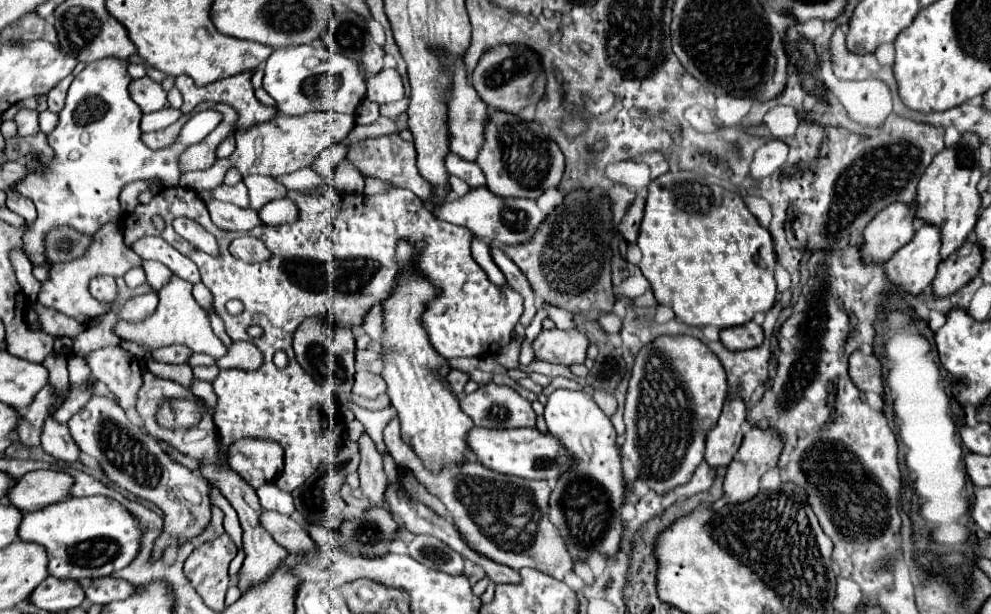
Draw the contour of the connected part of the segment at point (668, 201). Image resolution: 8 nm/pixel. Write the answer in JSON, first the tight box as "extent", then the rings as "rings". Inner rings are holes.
{"extent":[637,171,777,329],"rings":[[[677,171],[653,179],[649,183],[637,245],[643,255],[639,269],[649,279],[657,303],[669,305],[687,325],[715,325],[719,329],[743,325],[751,321],[755,313],[769,311],[775,303],[777,289],[773,267],[777,261],[771,233],[757,223],[737,193],[727,191],[709,177],[693,171]]]}

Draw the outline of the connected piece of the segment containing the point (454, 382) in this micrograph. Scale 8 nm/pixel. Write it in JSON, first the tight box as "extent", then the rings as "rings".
{"extent":[445,371,469,395],"rings":[[[451,371],[451,373],[447,373],[445,381],[447,381],[447,387],[449,387],[455,395],[461,395],[465,383],[469,381],[469,377],[467,377],[463,371]]]}

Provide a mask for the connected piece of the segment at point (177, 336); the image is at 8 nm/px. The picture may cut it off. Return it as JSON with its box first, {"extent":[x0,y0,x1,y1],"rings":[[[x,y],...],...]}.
{"extent":[113,275,227,359],"rings":[[[171,275],[171,279],[161,287],[161,291],[159,291],[159,305],[157,305],[155,313],[149,319],[143,319],[139,323],[131,323],[131,321],[119,319],[115,323],[115,327],[113,327],[113,331],[117,333],[119,339],[137,343],[145,351],[145,355],[149,355],[151,351],[155,351],[159,347],[165,347],[169,343],[185,343],[191,351],[207,353],[207,355],[211,355],[215,359],[219,359],[219,357],[223,357],[227,353],[227,347],[213,333],[213,329],[209,325],[207,313],[193,299],[191,283],[183,281],[177,275]]]}

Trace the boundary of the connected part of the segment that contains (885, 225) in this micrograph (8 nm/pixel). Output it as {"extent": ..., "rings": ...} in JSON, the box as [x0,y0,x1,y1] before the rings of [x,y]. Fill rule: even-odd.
{"extent":[863,203,915,263],"rings":[[[891,203],[881,209],[865,229],[863,255],[865,263],[883,263],[897,249],[907,245],[915,235],[915,207],[907,203]]]}

